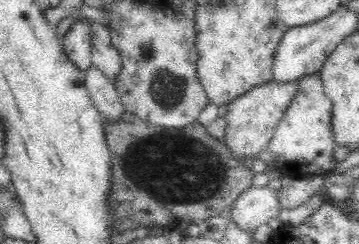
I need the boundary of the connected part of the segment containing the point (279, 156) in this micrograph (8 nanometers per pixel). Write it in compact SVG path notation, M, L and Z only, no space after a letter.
M320 71L301 76L297 85L296 96L276 125L272 140L257 156L266 163L266 168L273 168L276 175L272 180L282 176L326 174L337 164L333 150L336 141L332 135L332 101L324 92Z

